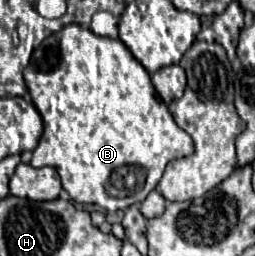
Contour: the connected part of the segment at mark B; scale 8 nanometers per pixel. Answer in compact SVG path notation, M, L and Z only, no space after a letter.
M65 25L61 31L49 35L39 49L33 51L31 55L31 63L25 67L23 71L23 77L25 77L25 83L27 83L27 89L31 93L31 99L33 99L33 105L37 107L37 111L41 113L43 117L43 135L39 139L39 145L35 147L33 151L33 159L31 159L31 165L33 167L43 167L43 165L49 165L49 167L55 167L59 177L61 177L61 183L63 183L63 189L69 193L69 197L77 203L95 203L99 205L101 209L105 211L119 211L119 209L127 209L135 203L141 203L159 183L163 171L165 171L165 165L173 159L181 159L181 157L187 157L193 153L193 139L191 135L187 135L185 131L181 131L181 127L177 127L177 123L173 121L167 105L161 101L161 97L157 95L153 83L151 83L151 77L149 73L145 71L145 67L131 55L131 51L119 41L119 39L111 39L111 37L99 37L95 33L91 33L91 29L87 27L81 27L81 25Z

